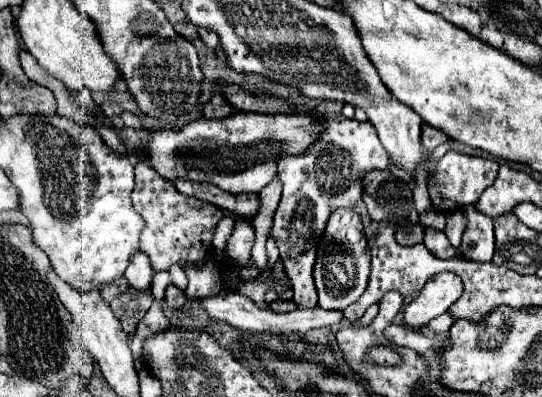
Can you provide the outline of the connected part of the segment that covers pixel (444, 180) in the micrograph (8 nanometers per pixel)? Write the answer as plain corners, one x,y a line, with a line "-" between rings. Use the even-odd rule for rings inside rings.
449,151
435,165
435,175
429,175
429,195
437,209
453,209
459,205
473,205
481,193
495,181
499,163
493,159
469,157
455,151

